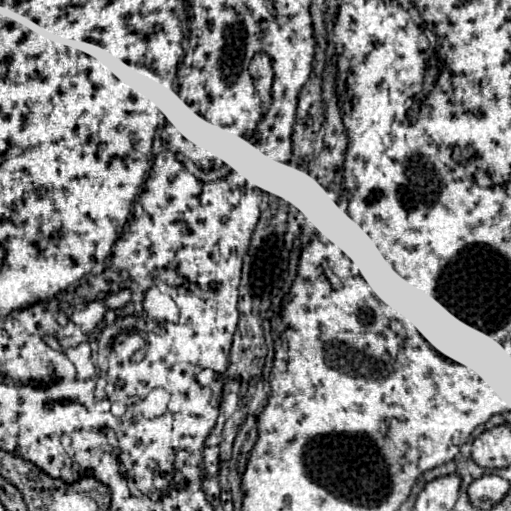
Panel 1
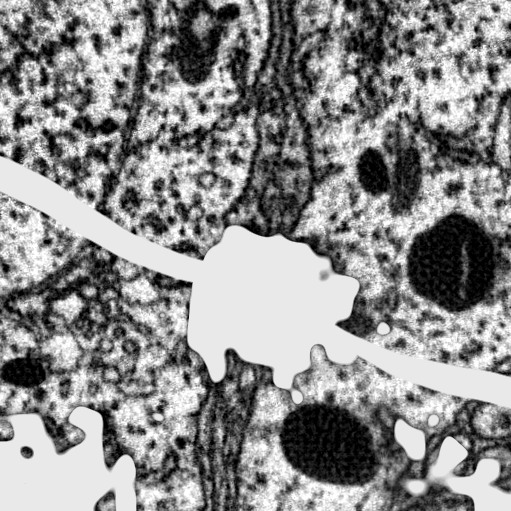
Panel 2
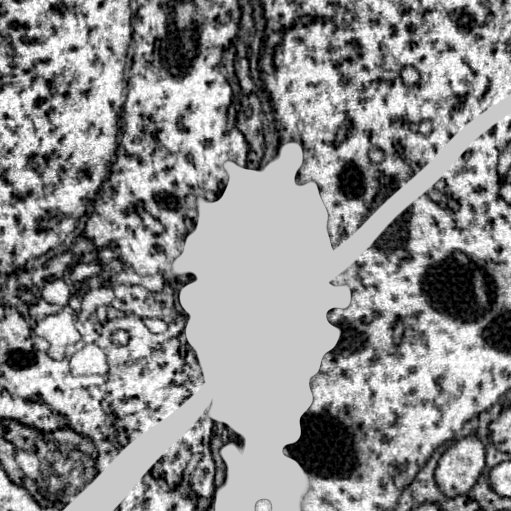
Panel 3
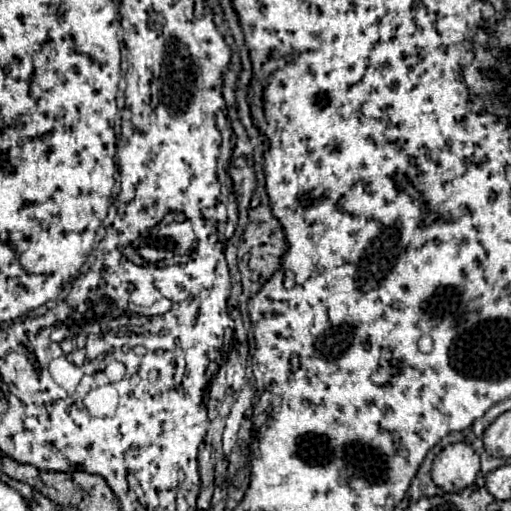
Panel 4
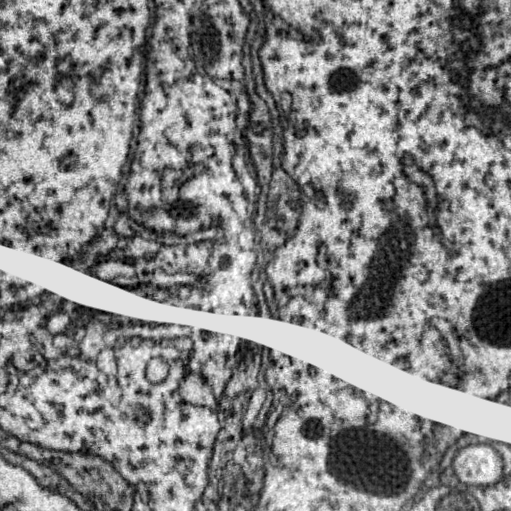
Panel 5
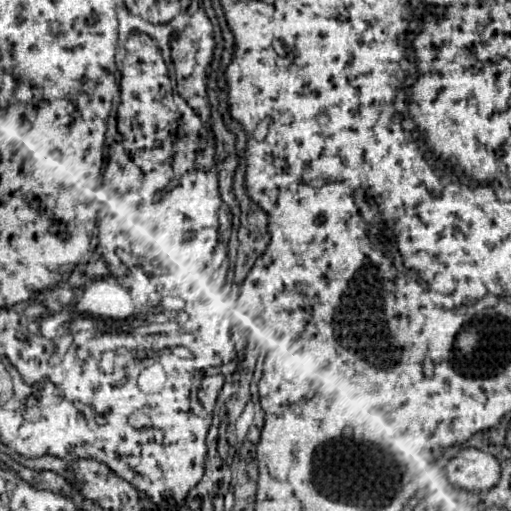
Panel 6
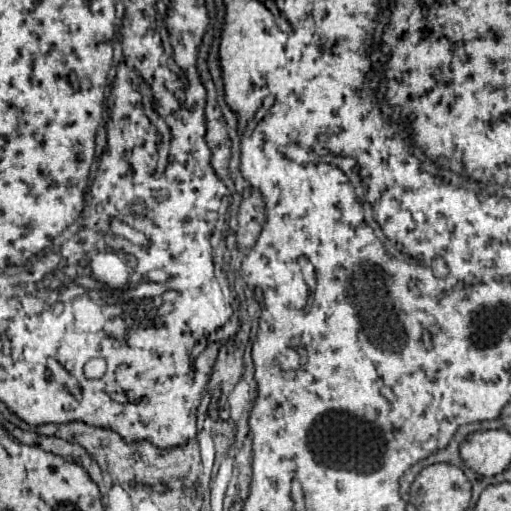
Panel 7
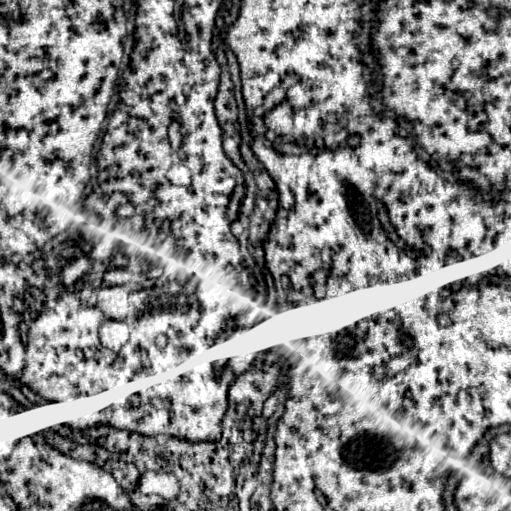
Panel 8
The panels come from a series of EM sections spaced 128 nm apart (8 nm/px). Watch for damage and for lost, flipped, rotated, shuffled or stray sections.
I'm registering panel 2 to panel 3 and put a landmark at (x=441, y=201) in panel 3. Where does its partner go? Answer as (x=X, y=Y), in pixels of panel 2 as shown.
(x=444, y=166)

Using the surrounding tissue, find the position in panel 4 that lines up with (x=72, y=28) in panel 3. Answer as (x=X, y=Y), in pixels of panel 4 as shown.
(x=65, y=66)

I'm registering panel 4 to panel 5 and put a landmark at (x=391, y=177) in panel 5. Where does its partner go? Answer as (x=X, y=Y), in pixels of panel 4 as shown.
(x=370, y=206)

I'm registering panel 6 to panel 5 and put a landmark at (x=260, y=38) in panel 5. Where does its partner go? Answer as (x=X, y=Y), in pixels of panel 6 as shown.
(x=239, y=59)

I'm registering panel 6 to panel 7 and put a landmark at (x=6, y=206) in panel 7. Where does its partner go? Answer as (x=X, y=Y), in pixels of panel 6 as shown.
(x=11, y=237)

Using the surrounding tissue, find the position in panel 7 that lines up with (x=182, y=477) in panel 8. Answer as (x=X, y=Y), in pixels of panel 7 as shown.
(x=155, y=470)

